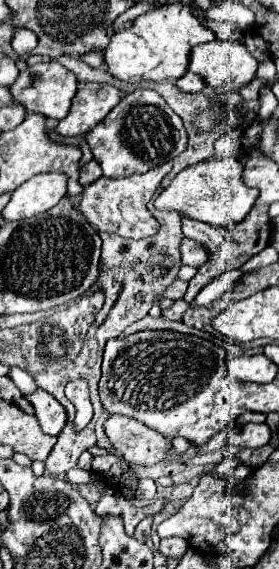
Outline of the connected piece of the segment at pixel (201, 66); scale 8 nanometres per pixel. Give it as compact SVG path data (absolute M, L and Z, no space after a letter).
M214 40L214 42L192 48L188 70L192 70L194 74L200 74L204 82L216 90L216 94L226 94L230 90L240 90L242 86L246 86L256 76L258 62L254 60L254 56L248 52L248 48L242 42Z

